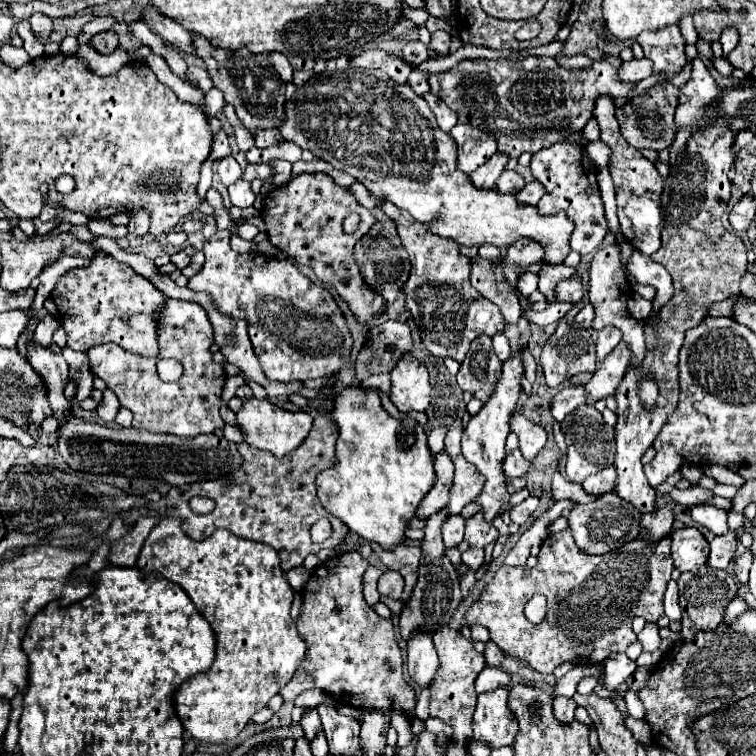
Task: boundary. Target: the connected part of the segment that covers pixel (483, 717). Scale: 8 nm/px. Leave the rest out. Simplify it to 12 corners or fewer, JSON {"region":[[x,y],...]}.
{"region":[[507,689],[479,695],[473,741],[511,745],[519,727]]}

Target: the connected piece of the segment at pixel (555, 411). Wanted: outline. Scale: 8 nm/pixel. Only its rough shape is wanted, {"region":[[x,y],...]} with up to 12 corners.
{"region":[[561,389],[551,403],[551,417],[561,423],[587,399],[585,389]]}

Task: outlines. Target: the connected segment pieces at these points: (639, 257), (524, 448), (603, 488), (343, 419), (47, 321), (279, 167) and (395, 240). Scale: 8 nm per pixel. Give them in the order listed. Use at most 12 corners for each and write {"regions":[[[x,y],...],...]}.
{"regions":[[[639,253],[629,269],[655,289],[653,317],[673,296],[671,275],[661,263]],[[525,415],[511,417],[519,449],[531,461],[547,443],[541,425]],[[607,467],[583,481],[589,495],[615,489],[615,467]],[[339,391],[317,497],[393,549],[435,481],[427,435]],[[45,315],[35,329],[35,341],[51,345],[51,337],[59,327],[57,315]],[[273,161],[275,187],[285,185],[291,177],[289,161]],[[393,221],[355,245],[369,289],[389,307],[409,277]]]}

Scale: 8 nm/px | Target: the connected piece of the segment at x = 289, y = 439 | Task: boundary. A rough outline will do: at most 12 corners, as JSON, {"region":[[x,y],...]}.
{"region":[[245,401],[237,425],[251,447],[275,457],[309,435],[313,417]]}

